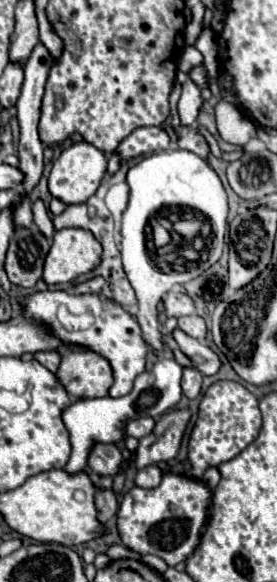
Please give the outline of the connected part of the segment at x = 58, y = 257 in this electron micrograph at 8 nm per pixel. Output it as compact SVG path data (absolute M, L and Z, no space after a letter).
M64 228L54 236L54 244L44 262L46 284L66 284L94 270L102 260L96 236L84 228Z

